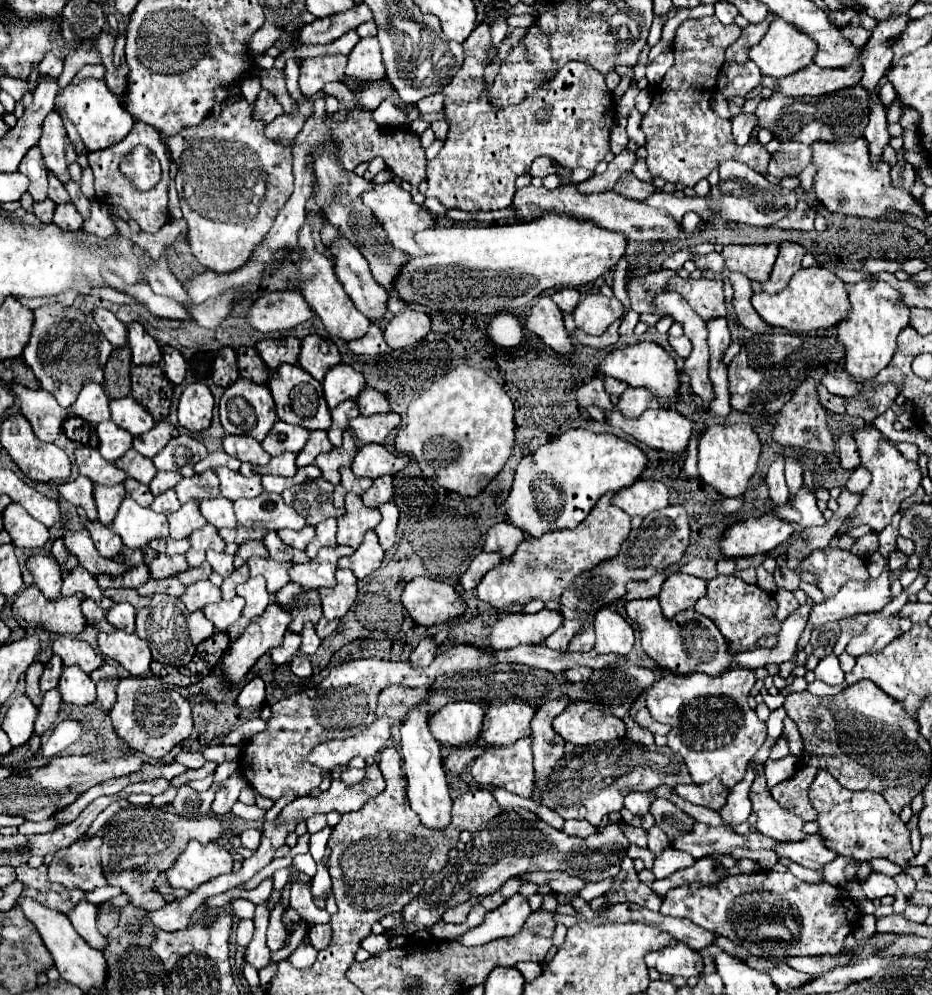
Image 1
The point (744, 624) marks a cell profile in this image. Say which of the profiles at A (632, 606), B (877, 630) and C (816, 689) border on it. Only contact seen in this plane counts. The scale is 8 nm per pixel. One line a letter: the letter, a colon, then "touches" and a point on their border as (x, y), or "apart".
A: touches (716, 626)
B: apart
C: apart

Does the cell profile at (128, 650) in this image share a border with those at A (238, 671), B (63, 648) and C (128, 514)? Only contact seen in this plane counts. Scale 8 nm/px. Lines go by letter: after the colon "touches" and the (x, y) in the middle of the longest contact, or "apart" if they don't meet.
A: apart
B: touches (101, 654)
C: apart

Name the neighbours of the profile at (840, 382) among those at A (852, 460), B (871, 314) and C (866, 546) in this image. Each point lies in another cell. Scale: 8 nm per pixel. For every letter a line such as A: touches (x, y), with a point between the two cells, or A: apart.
A: apart
B: touches (851, 377)
C: apart

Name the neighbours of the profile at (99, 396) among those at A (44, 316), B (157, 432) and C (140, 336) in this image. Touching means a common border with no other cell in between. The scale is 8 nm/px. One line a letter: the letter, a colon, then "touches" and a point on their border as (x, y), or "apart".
A: touches (80, 391)
B: apart
C: apart

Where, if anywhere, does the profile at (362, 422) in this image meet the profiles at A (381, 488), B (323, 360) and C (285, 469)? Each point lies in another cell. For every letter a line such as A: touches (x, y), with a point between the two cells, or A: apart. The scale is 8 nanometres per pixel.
A: apart
B: apart
C: apart

